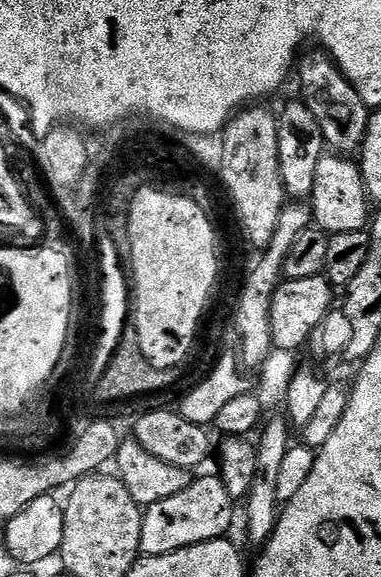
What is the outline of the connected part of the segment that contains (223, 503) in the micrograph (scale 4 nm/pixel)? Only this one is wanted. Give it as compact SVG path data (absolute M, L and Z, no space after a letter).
M219 475L204 476L201 480L193 479L174 498L154 502L143 509L140 551L146 556L161 556L186 546L218 540L229 535L228 527L232 524L232 507L234 501L229 496Z

